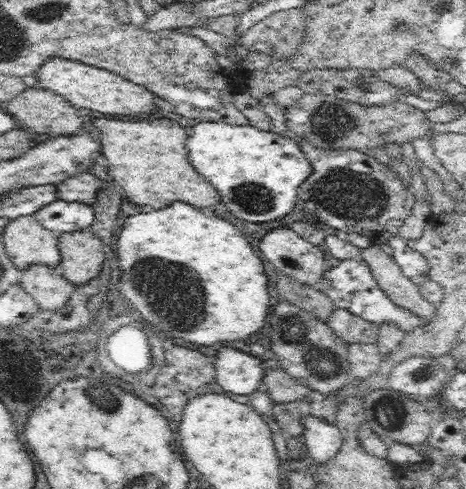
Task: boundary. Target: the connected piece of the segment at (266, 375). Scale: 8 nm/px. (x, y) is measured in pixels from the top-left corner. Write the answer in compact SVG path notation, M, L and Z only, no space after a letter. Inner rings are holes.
M265 367L260 382L265 384L266 393L271 402L275 400L275 402L282 403L285 400L295 400L295 398L301 398L305 392L305 386L297 384L281 368Z

